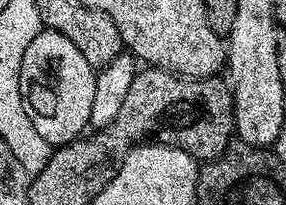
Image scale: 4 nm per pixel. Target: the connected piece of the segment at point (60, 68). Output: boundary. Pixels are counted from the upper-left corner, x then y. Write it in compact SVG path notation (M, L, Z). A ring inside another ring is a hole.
M43 30L32 38L28 50L24 50L24 62L20 62L20 94L28 110L28 118L32 118L32 126L36 126L40 138L47 140L51 146L70 144L87 131L90 123L92 97L96 94L96 70L88 58L76 50L76 45L64 38L64 34Z

